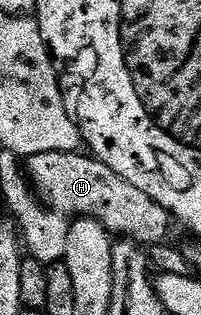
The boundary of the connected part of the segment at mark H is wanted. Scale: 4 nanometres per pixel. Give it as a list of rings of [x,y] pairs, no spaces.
[[[42,152],[38,156],[27,159],[26,173],[40,201],[56,214],[95,218],[108,229],[109,234],[135,242],[145,248],[169,241],[168,229],[174,226],[174,222],[168,211],[163,210],[154,200],[150,200],[146,192],[138,192],[134,184],[122,180],[118,172],[106,168],[106,164],[102,164],[94,156],[84,152]]]

